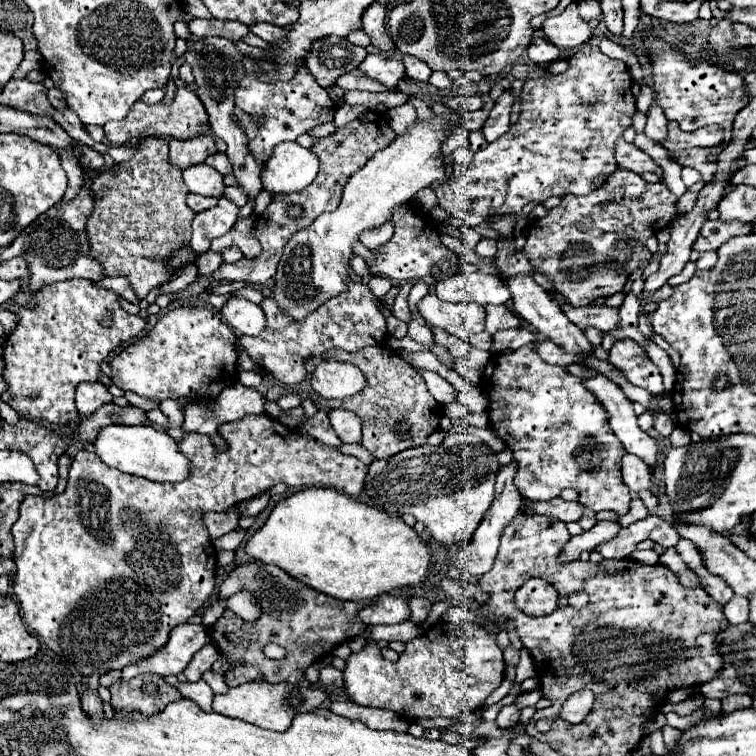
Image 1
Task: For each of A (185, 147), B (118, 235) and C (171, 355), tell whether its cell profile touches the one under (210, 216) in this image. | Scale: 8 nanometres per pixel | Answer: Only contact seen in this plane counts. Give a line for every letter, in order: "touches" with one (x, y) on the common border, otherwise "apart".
A: apart
B: touches (191, 230)
C: apart

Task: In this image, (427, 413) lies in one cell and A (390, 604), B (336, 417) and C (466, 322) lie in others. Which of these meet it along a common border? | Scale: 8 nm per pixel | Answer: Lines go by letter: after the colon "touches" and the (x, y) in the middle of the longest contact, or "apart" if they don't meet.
A: apart
B: touches (349, 410)
C: apart

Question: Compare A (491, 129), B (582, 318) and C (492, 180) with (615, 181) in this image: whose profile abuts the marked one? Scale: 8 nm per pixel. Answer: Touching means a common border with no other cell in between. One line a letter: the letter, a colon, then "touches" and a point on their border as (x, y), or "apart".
A: apart
B: touches (572, 303)
C: touches (593, 186)

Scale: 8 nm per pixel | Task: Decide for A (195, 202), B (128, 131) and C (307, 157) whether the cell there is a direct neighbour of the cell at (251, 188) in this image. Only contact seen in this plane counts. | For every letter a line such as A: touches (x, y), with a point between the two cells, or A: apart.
A: apart
B: touches (201, 104)
C: touches (261, 181)

